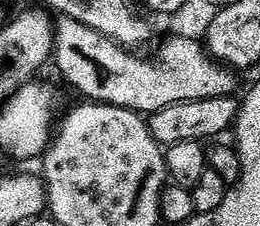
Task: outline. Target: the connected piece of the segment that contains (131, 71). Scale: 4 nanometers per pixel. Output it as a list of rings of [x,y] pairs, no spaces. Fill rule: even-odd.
[[[61,17],[55,28],[55,65],[57,61],[62,79],[71,88],[78,89],[85,96],[82,98],[90,102],[118,105],[124,109],[132,109],[134,113],[152,115],[163,111],[163,107],[180,101],[231,97],[238,92],[238,74],[228,65],[214,61],[204,44],[192,36],[174,35],[175,37],[167,38],[162,43],[157,58],[148,61],[70,17]]]

